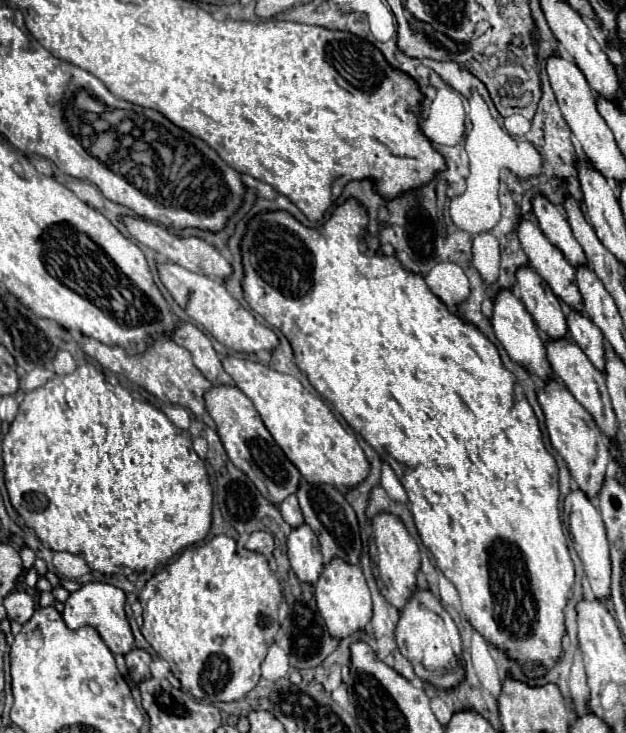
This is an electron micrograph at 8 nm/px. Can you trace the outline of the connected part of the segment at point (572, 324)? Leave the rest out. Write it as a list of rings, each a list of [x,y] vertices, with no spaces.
[[[569,309],[567,313],[567,327],[569,327],[569,337],[583,349],[583,353],[591,359],[591,363],[603,371],[605,359],[603,359],[603,333],[587,315],[581,311]]]

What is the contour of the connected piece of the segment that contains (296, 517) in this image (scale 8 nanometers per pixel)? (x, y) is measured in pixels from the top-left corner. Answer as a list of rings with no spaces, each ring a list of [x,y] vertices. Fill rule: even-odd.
[[[289,495],[287,499],[283,499],[283,503],[279,503],[279,511],[291,527],[297,527],[303,523],[303,515],[301,515],[301,509],[299,509],[295,495]]]

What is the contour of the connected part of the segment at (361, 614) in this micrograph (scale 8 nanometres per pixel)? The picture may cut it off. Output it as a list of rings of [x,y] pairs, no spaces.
[[[331,559],[329,563],[325,563],[315,583],[315,599],[319,613],[323,615],[327,629],[335,639],[347,637],[353,631],[363,629],[371,621],[371,595],[359,565],[343,563],[343,559]]]

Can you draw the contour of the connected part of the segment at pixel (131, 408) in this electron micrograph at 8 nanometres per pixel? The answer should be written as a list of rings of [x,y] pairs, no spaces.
[[[91,363],[79,365],[71,375],[61,375],[61,377],[55,375],[43,387],[23,397],[19,405],[19,413],[3,439],[3,463],[5,463],[5,487],[9,493],[11,505],[25,519],[27,527],[35,529],[37,537],[45,545],[49,545],[53,551],[69,551],[73,555],[81,555],[87,561],[89,569],[99,571],[99,573],[131,575],[131,573],[141,573],[141,571],[153,571],[159,565],[167,563],[183,547],[203,541],[211,527],[213,491],[211,491],[211,483],[207,477],[205,461],[201,461],[197,453],[193,451],[193,441],[191,441],[189,431],[175,427],[169,421],[169,417],[157,407],[145,401],[133,399],[131,393],[123,389],[121,385],[111,385],[105,379],[105,375],[99,369],[95,369]]]

